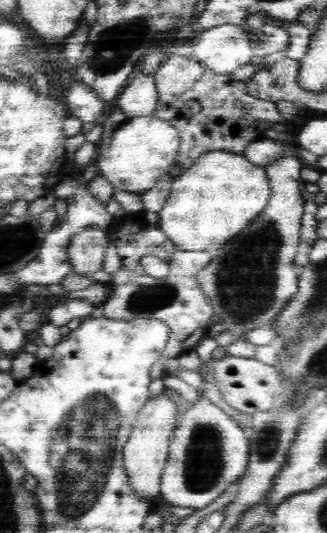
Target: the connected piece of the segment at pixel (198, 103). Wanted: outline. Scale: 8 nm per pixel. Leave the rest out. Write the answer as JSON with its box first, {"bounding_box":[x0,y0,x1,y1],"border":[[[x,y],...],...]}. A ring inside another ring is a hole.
{"bounding_box":[154,43,284,177],"border":[[[182,43],[182,55],[184,57],[181,57],[181,55],[168,57],[154,75],[157,94],[159,95],[155,117],[159,117],[163,121],[169,121],[179,131],[180,135],[178,154],[168,172],[173,177],[183,175],[203,153],[223,150],[241,154],[253,141],[267,137],[269,133],[265,133],[265,131],[273,123],[284,119],[282,115],[279,115],[276,103],[252,97],[247,92],[248,81],[251,79],[251,71],[249,69],[237,69],[233,73],[215,73],[205,67],[205,65],[201,65],[199,59],[193,57],[193,53],[195,53],[193,47],[195,47],[195,43]]]}

